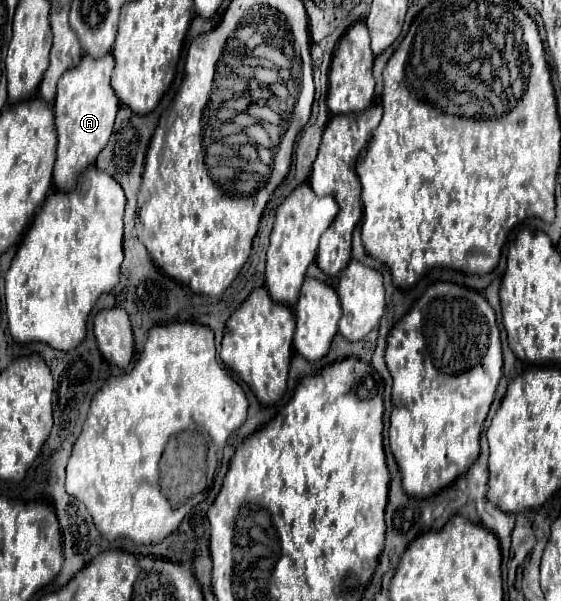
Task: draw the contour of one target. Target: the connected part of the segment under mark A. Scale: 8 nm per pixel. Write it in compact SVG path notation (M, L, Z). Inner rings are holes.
M85 54L77 66L67 70L55 94L55 130L57 130L57 160L53 168L53 184L71 192L77 186L79 174L95 164L97 154L107 146L113 134L113 122L119 110L119 100L111 88L111 72L113 72L113 56L105 54L101 58L93 58Z

